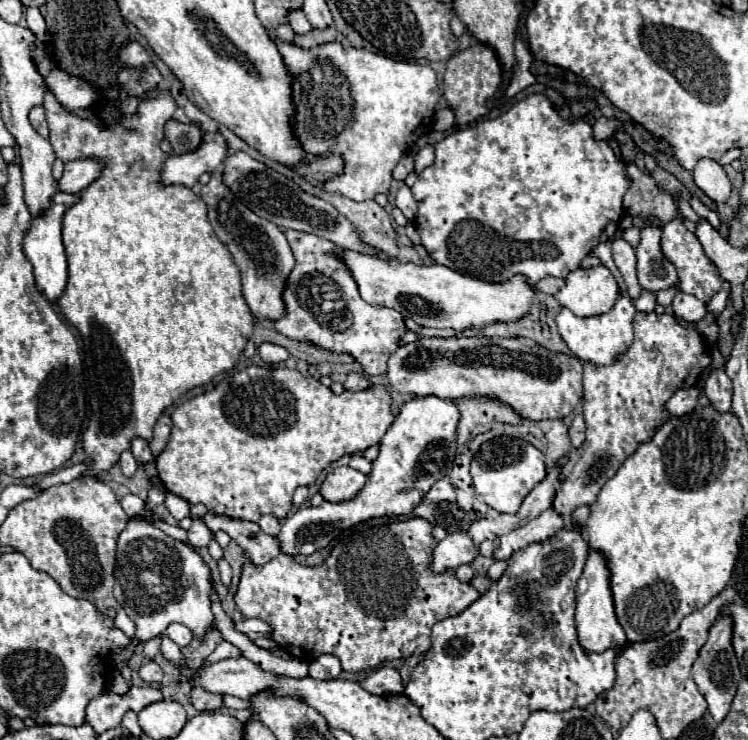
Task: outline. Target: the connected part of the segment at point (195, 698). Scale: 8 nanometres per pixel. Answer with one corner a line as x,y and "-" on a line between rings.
194,688
194,690
192,690
192,704
194,704
194,708
200,710
200,712
216,710
216,708
222,708
222,696
220,696
220,694
202,692
202,688

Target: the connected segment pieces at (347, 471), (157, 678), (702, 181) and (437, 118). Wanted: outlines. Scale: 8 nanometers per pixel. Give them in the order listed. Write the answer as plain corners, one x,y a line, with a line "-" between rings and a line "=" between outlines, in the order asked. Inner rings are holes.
340,466
326,476
320,494
324,496
324,500
342,502
342,500
350,500
350,496
356,496
362,484
366,484
366,474
350,466
=
150,660
150,662
146,662
146,664
140,668
140,676
142,676
142,680
146,680
146,682
158,684
158,682
162,682
162,668
160,668
154,660
=
710,158
698,160
698,164
692,170
692,176
694,176
696,186
706,196
710,196
716,204
728,200
732,192
732,182
728,180
724,166
720,166
716,160
710,160
=
442,108
434,114
434,130
446,132
454,124
454,110
452,108

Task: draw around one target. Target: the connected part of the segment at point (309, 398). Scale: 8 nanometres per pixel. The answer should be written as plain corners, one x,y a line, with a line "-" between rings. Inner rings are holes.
248,366
226,376
214,390
200,394
174,410
170,442
156,458
158,478
168,492
190,504
200,502
214,514
250,522
258,522
264,514
284,518
292,508
292,494
298,486
314,484
320,472
344,454
364,452
366,448
380,444
384,432
394,422
390,404
390,392
380,384
360,392
344,390
342,394
334,394
330,388
322,386
320,380
302,376
298,370

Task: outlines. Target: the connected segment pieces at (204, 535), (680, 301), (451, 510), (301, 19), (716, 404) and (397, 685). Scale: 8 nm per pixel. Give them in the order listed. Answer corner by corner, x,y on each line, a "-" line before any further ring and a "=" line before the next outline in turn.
194,518
192,526
188,528
188,540
186,540
192,548
202,548
210,542
210,530
204,524
202,518
=
678,290
672,308
674,308
674,316
684,318
686,322
698,322
706,316
706,304
702,304
696,296
684,294
682,290
=
438,502
434,510
434,520
446,532
462,532
474,522
474,512
464,512
454,502
=
302,10
290,12
290,26
292,26
292,30
294,30
296,34
306,34
306,32
312,30
312,26
310,26
310,22
306,20
306,16
304,16
=
714,370
708,376
704,384
704,394
716,412
730,412
730,378
724,370
=
378,668
366,674
364,680
358,682
370,694
402,694
404,686
398,670
394,668

